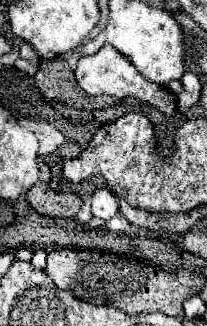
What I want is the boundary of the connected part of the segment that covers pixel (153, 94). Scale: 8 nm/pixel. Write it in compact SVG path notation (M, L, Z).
M103 45L97 53L81 57L75 69L75 79L79 83L79 87L89 95L89 97L97 97L97 95L113 95L113 97L127 97L133 95L137 99L141 99L143 103L159 109L165 117L173 117L177 111L177 99L175 95L161 85L155 85L151 81L147 81L135 67L133 63L119 53L117 49L113 49L111 45Z

